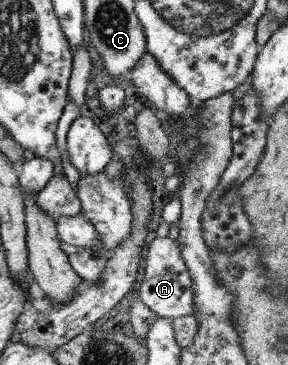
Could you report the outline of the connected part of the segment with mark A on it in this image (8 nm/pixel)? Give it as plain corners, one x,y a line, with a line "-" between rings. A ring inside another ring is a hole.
155,236
146,248
148,249
146,251
146,267
142,271
144,281
141,281
142,285
139,290
144,305
147,305
148,309
156,312
160,317
166,317
172,321
178,317
184,317
184,315
194,316
196,307
194,307
192,279
182,255
180,255
180,245
170,237
161,239

